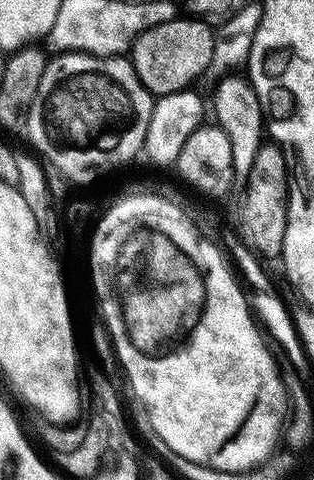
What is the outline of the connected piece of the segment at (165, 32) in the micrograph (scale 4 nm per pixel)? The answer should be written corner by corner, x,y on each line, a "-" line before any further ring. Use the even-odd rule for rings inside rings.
178,17
163,25
145,29
136,37
129,50
129,58
141,85
152,96
168,95
188,90
194,79
206,73
214,61
216,32
208,23
194,17

